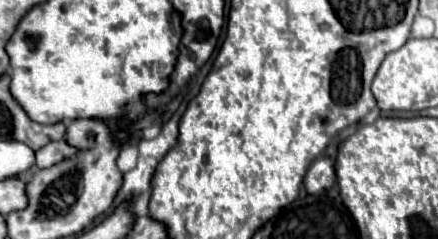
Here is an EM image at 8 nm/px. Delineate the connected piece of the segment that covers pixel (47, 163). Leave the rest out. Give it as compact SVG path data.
M64 139L56 141L56 143L48 143L46 147L36 151L36 167L44 169L44 167L52 167L56 163L60 163L62 159L74 157L78 151L74 147L70 147Z

